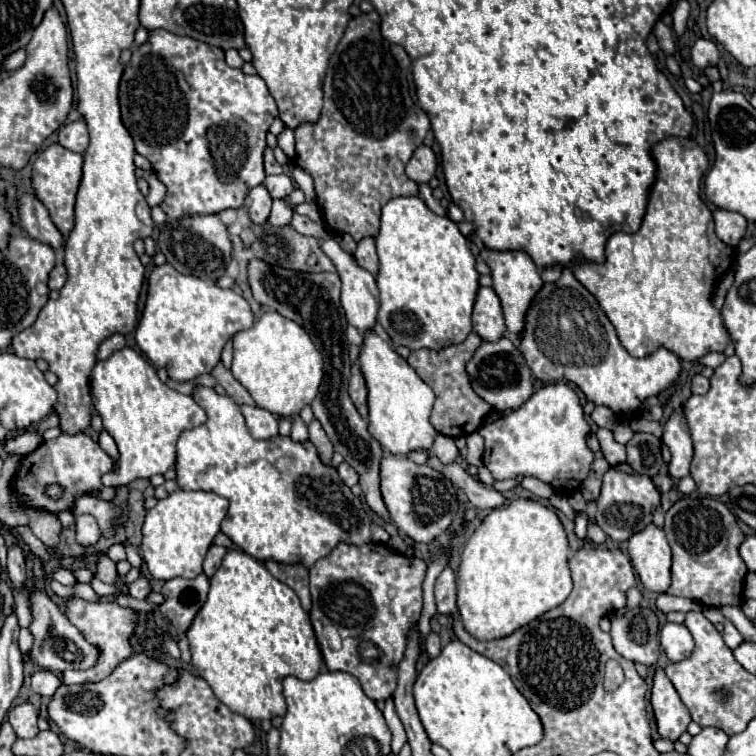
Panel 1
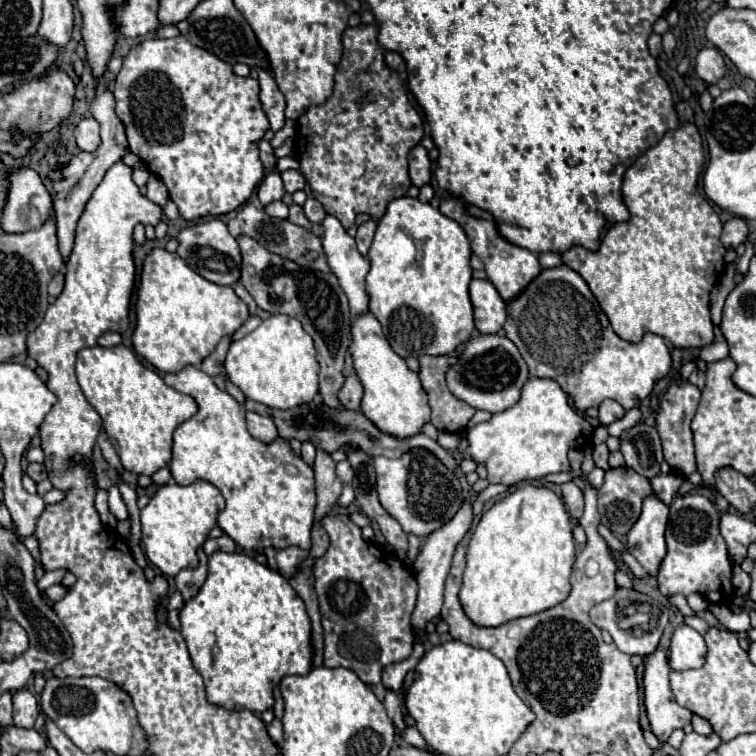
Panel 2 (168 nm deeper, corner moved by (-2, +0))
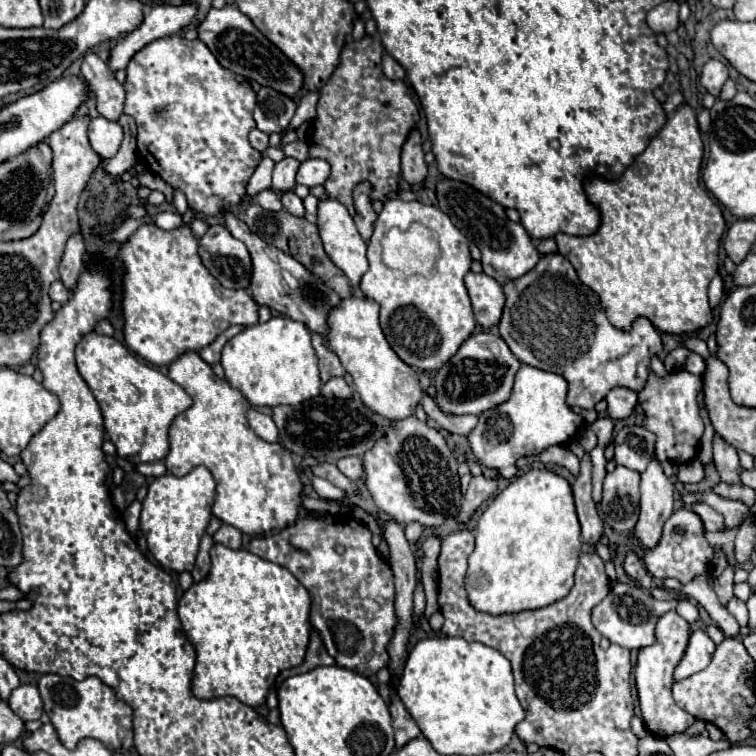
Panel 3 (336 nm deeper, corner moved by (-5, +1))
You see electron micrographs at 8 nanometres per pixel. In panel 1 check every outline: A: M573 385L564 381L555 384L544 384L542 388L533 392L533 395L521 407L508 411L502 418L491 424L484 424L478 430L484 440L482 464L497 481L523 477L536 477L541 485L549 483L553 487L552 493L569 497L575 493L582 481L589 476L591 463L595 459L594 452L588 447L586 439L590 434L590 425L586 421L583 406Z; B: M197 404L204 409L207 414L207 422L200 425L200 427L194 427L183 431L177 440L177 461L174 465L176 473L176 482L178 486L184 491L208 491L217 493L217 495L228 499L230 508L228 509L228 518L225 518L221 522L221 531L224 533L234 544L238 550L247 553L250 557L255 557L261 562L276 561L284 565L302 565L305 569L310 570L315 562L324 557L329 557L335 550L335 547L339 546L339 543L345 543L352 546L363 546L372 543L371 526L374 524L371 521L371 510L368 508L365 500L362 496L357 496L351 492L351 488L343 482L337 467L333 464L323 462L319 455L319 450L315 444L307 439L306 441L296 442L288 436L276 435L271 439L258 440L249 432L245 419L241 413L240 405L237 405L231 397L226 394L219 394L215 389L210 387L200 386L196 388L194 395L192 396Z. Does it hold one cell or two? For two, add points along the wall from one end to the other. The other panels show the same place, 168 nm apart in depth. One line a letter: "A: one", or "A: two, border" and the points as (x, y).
A: one
B: one

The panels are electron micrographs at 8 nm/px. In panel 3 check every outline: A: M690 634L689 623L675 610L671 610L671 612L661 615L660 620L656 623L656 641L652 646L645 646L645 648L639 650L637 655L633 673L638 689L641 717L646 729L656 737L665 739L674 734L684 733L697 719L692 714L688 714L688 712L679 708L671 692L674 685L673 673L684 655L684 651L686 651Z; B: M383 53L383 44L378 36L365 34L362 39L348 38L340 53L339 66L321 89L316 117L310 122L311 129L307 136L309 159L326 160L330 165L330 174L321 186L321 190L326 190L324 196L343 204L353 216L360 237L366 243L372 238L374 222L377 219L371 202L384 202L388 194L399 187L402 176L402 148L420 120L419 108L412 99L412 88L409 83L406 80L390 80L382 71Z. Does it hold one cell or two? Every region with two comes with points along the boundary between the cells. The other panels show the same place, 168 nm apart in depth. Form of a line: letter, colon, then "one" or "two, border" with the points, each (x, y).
A: one
B: two, border (371, 201), (368, 196), (369, 185), (361, 182), (352, 191), (355, 210), (353, 217)

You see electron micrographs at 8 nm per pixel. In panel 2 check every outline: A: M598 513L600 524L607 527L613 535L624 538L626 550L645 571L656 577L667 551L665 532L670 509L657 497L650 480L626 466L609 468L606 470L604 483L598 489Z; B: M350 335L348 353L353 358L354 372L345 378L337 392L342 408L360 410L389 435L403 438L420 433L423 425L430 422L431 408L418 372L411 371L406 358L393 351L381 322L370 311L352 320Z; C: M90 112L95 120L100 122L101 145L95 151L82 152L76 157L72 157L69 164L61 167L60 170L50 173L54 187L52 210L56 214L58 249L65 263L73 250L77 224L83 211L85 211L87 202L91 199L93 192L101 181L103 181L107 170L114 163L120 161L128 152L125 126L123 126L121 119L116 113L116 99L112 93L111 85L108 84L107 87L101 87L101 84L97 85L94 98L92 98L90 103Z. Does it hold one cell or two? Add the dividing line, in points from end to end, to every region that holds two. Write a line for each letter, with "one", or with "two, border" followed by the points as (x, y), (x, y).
A: two, border (653, 492), (644, 498), (638, 517), (623, 537)
B: two, border (354, 372), (362, 387), (360, 409)
C: one

